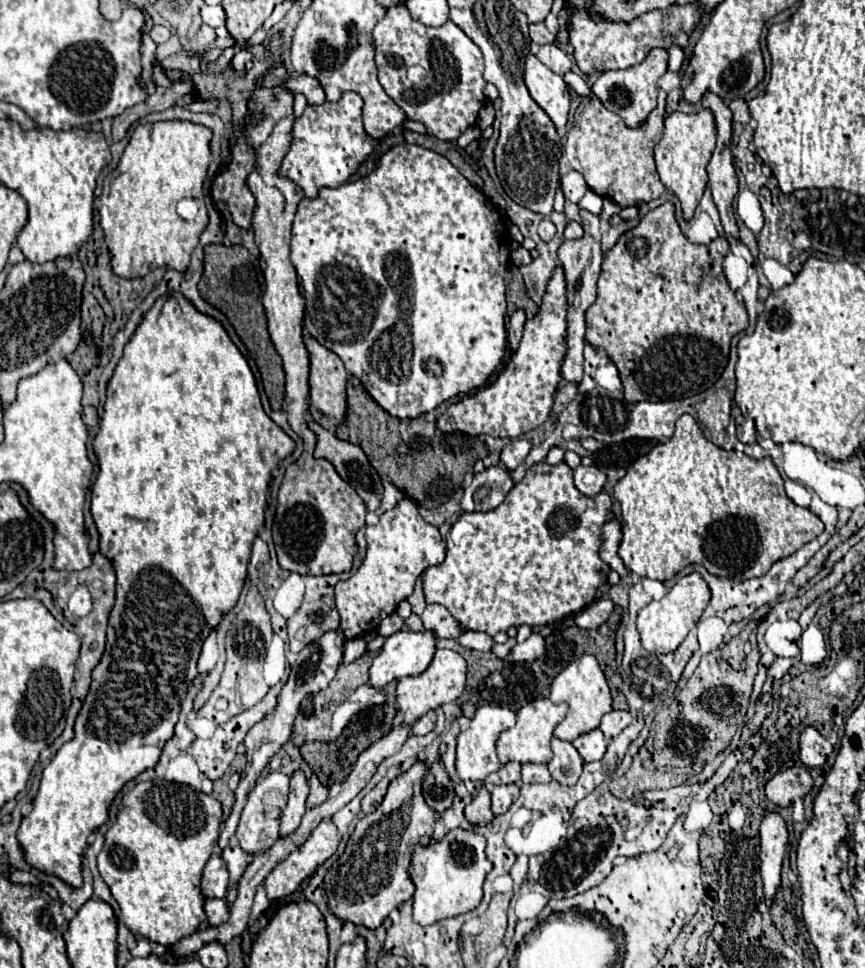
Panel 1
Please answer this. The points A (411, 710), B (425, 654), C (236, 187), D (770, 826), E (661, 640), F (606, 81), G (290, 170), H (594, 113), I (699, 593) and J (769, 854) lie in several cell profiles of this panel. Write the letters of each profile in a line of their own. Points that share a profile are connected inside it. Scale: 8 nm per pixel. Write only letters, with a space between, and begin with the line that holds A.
A
B
C
D J
E I
F
G
H

